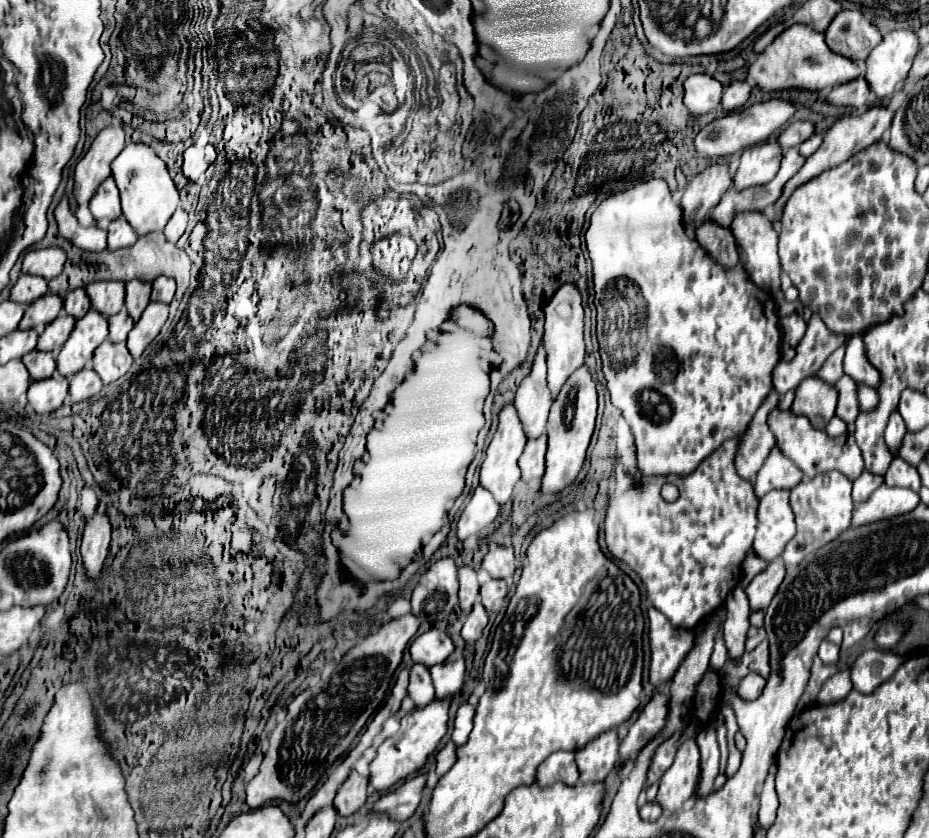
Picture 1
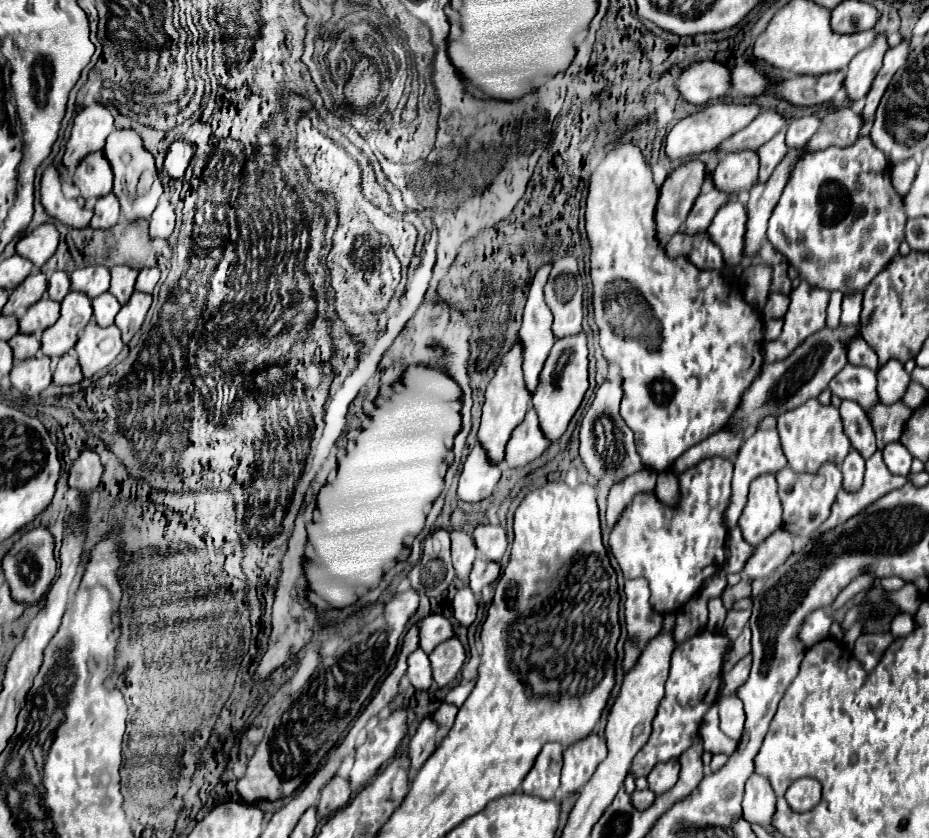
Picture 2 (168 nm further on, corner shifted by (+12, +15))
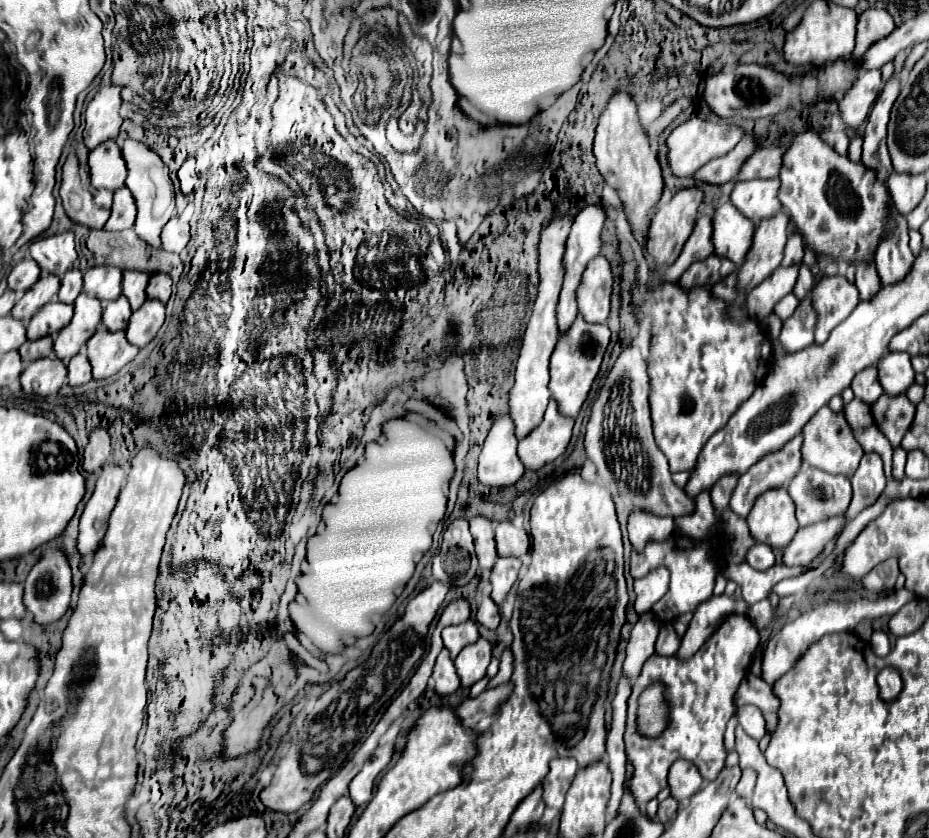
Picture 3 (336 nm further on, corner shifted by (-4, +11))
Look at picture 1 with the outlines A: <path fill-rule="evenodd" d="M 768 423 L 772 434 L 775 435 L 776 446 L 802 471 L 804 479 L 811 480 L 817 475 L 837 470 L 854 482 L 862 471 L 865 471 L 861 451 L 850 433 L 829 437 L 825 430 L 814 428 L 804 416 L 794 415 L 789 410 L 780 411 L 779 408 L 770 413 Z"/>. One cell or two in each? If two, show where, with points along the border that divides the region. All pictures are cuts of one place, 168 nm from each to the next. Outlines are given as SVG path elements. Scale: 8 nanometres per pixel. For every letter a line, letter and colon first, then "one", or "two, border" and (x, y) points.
A: one

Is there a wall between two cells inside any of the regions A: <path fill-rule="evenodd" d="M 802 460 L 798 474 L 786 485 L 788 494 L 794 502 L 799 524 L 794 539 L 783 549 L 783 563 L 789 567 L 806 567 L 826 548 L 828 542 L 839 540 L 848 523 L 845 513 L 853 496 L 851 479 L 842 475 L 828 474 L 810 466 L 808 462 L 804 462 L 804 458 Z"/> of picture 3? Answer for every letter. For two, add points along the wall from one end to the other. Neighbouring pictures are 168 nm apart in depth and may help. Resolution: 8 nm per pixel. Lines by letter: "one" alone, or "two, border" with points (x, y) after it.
A: two, border (844, 515), (832, 516), (828, 519), (799, 527)

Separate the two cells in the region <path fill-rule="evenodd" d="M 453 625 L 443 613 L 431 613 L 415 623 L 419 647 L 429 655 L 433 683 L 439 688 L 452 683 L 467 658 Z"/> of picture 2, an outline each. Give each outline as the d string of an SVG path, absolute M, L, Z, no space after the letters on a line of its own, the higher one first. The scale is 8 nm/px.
M431 613L415 623L419 632L419 647L426 655L438 644L455 635L453 623L443 613Z
M457 636L438 644L429 654L433 683L439 688L449 686L457 677L467 655Z

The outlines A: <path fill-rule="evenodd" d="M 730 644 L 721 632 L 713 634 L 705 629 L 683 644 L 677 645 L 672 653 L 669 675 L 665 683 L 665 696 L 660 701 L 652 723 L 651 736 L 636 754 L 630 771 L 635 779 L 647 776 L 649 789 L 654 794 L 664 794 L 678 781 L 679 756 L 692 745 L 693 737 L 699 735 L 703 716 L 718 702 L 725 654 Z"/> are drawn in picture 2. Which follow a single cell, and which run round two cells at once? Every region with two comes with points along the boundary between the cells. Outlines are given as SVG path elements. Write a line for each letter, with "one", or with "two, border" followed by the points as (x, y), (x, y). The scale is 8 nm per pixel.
A: two, border (678, 759), (658, 761), (647, 775)

